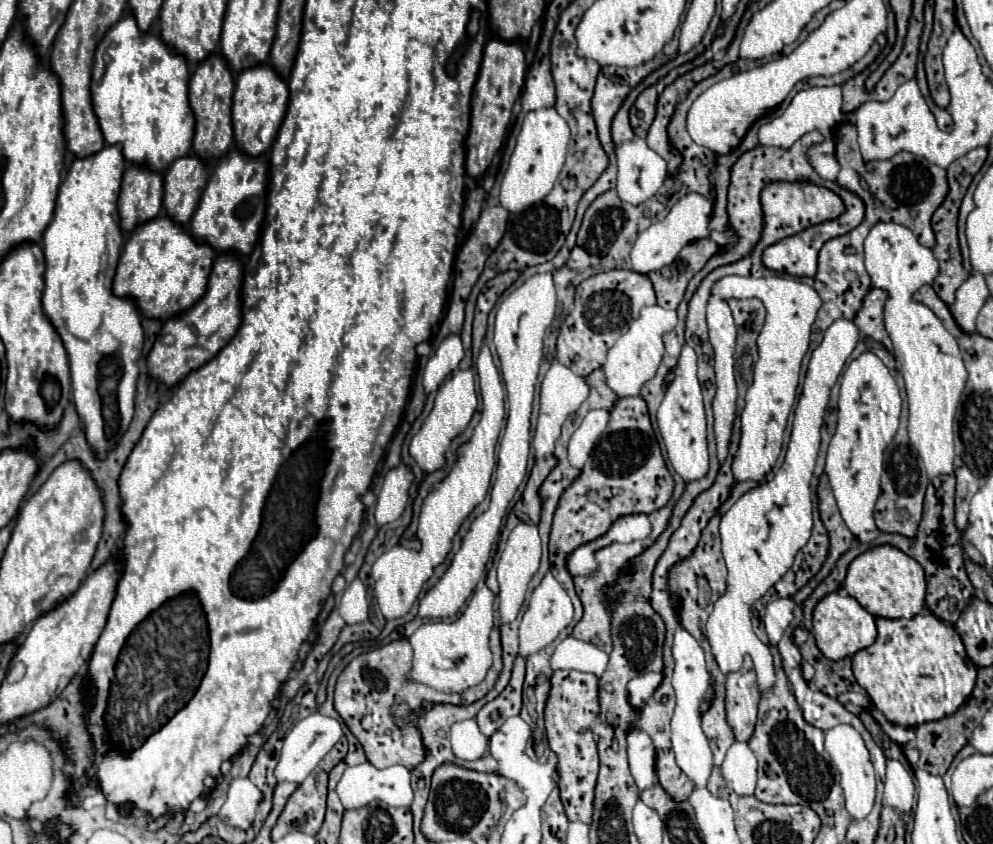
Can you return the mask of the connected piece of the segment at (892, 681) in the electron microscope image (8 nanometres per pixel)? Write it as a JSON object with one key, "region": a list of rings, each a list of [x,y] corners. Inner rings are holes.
{"region":[[[925,611],[913,619],[877,619],[877,631],[877,641],[855,653],[853,673],[887,721],[917,727],[953,715],[969,699],[977,667],[969,661],[953,625]]]}

